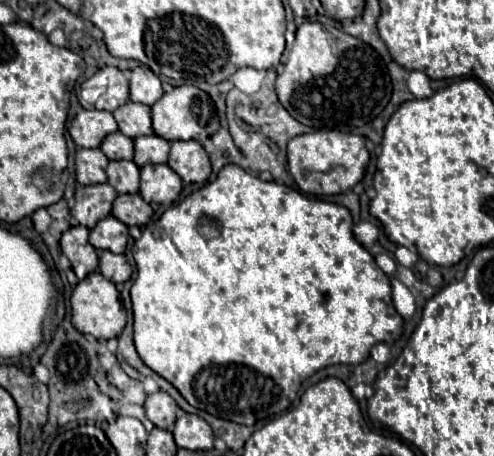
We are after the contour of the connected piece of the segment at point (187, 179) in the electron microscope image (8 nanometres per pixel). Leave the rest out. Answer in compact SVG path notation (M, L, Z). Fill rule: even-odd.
M174 141L168 167L180 175L184 183L206 183L210 177L210 159L198 141Z

